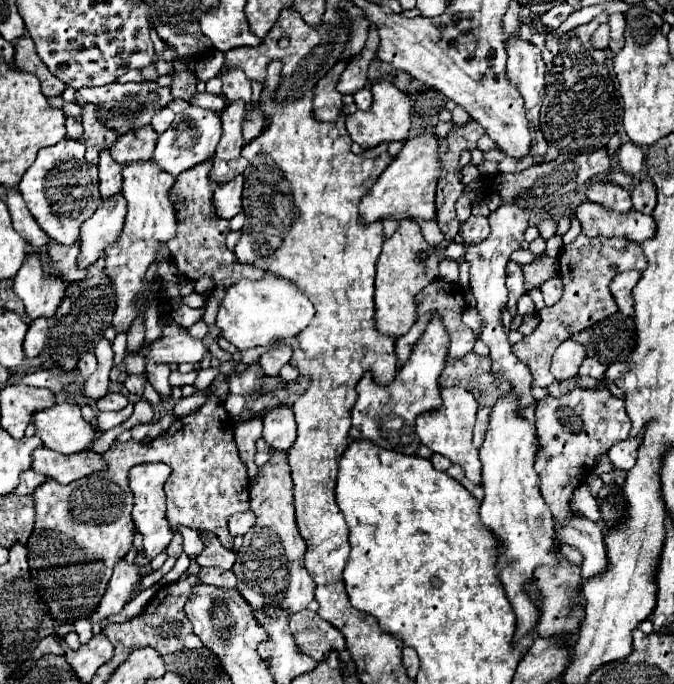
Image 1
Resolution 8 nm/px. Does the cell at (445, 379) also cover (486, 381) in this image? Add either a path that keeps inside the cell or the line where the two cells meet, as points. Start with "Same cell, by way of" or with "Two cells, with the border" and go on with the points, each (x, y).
Same cell, by way of (465, 371)

